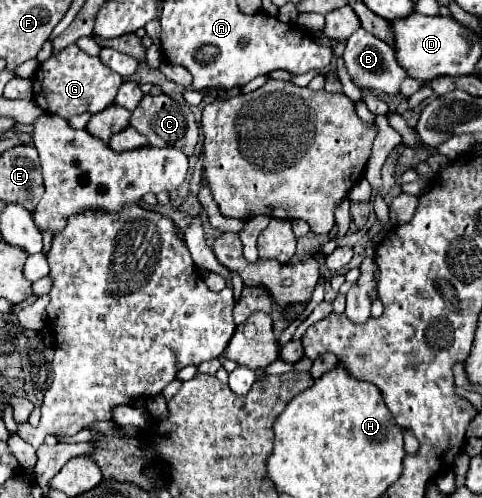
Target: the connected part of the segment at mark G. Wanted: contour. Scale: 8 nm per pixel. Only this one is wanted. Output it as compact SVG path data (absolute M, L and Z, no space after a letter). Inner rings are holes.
M69 45L59 55L49 57L39 65L39 79L35 79L35 103L53 115L69 119L73 115L91 113L97 115L115 103L115 93L123 83L115 71L107 69L99 57L91 57L83 53L77 45Z

